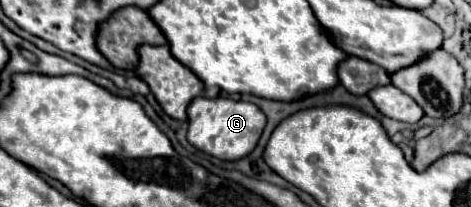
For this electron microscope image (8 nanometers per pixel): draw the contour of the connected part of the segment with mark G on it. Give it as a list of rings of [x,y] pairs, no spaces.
[[[198,97],[188,107],[188,123],[190,123],[188,141],[196,149],[222,161],[238,161],[256,147],[262,129],[266,125],[266,117],[254,103],[234,101],[226,97],[218,97],[218,99]]]

